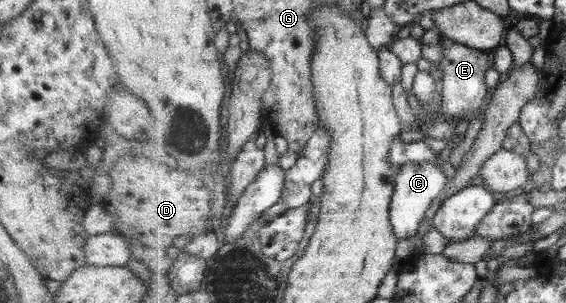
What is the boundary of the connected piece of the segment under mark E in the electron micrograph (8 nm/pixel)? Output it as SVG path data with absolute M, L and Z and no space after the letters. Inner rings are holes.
M442 35L437 42L443 49L441 51L443 57L439 61L444 85L443 114L447 117L458 118L466 113L477 111L483 105L487 93L490 93L490 87L487 87L485 83L485 73L487 69L493 67L492 54L487 55L483 50L467 47Z

